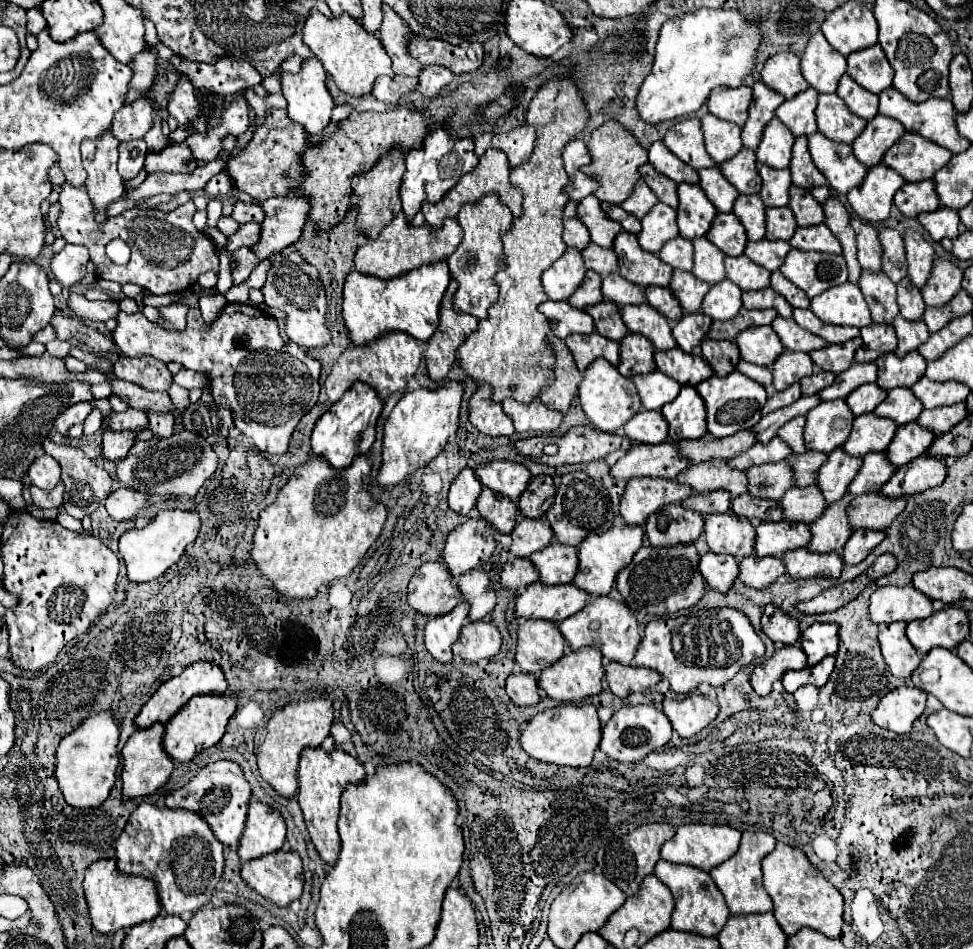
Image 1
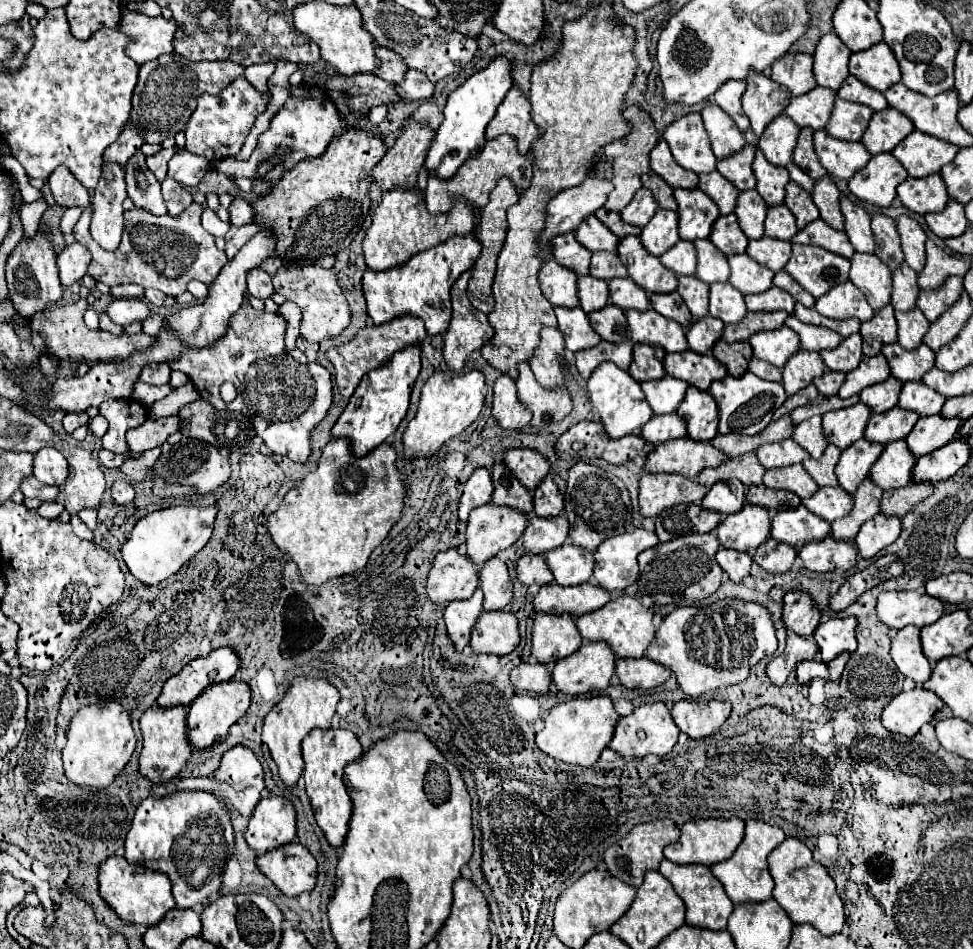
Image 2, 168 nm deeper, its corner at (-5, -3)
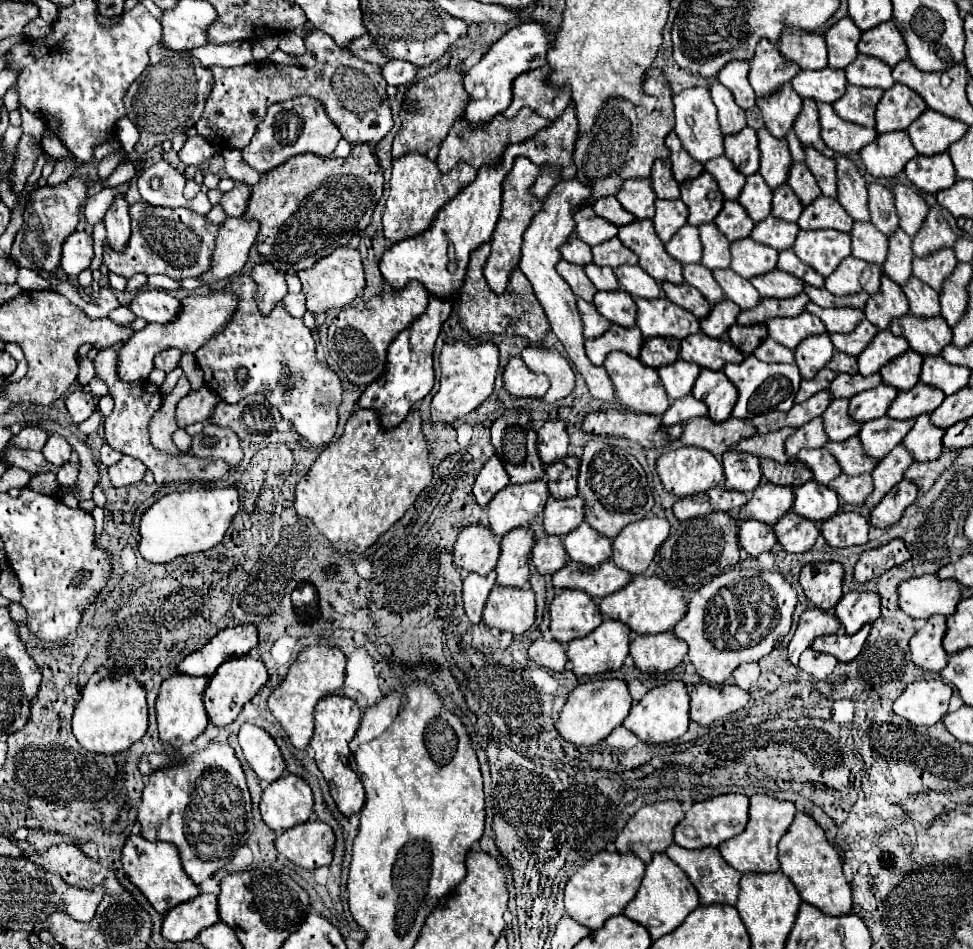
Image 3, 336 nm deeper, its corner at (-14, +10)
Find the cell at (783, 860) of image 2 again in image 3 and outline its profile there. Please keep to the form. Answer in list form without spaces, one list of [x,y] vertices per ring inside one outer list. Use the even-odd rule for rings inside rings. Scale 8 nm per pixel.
[[[798,812],[788,832],[780,838],[778,850],[780,850],[778,860],[782,872],[792,880],[804,902],[816,906],[828,916],[844,916],[852,912],[852,894],[850,894],[850,884],[844,878],[842,860],[836,848],[826,840],[824,830],[816,824],[814,818]]]

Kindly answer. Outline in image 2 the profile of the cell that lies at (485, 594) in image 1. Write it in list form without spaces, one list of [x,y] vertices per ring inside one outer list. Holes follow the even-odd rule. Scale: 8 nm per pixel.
[[[491,557],[479,571],[481,589],[485,593],[483,609],[499,611],[505,609],[513,599],[513,581],[509,577],[507,565],[499,557]]]

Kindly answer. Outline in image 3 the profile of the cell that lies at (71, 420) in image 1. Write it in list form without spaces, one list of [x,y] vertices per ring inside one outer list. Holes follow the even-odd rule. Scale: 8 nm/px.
[[[72,392],[66,398],[66,408],[68,408],[72,420],[76,424],[80,424],[86,418],[90,418],[90,414],[96,410],[96,402],[94,402],[94,396],[90,392]]]

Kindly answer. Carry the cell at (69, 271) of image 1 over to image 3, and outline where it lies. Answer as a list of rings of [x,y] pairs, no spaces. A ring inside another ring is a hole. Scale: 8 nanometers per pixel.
[[[86,232],[70,234],[62,246],[62,260],[60,260],[62,270],[70,276],[78,276],[82,270],[86,270],[94,256],[92,244],[94,240]]]

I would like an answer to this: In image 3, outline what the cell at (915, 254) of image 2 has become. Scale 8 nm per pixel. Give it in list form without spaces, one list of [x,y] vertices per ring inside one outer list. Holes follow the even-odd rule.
[[[896,186],[894,198],[896,198],[898,216],[900,216],[900,228],[914,238],[920,230],[920,224],[924,224],[924,218],[928,216],[930,208],[922,196],[918,196],[912,188],[906,188],[906,186]]]

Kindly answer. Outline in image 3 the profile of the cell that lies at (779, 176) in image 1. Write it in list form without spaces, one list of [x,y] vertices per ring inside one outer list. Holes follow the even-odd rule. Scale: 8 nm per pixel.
[[[766,128],[758,130],[758,142],[760,142],[760,174],[766,180],[766,184],[774,190],[788,180],[788,170],[792,166],[792,156],[788,150],[786,140],[776,140]]]

